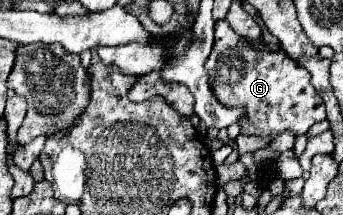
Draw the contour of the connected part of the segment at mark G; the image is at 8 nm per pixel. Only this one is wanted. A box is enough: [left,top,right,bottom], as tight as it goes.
[206,21,326,137]

